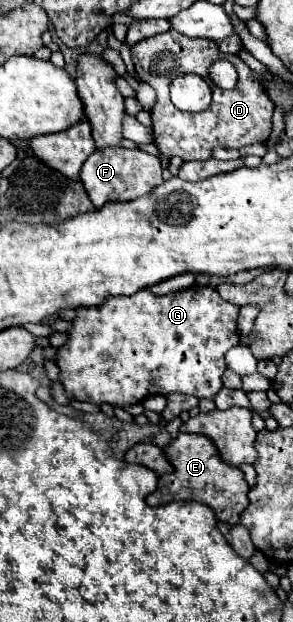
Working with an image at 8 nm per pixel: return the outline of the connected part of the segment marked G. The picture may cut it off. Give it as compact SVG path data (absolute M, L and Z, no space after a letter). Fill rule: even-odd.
M193 285L185 291L177 291L177 293L171 293L171 295L153 295L149 289L141 289L137 291L135 295L131 297L107 297L103 305L99 307L83 307L77 311L77 317L73 321L73 329L69 331L69 341L59 347L59 359L57 359L57 365L61 369L61 381L63 381L63 387L67 391L67 395L73 395L77 401L91 401L95 405L101 405L101 403L111 403L111 405L119 405L119 407L125 407L125 405L133 405L133 403L141 403L143 397L149 397L149 395L165 395L165 393L187 393L187 395L195 395L195 397L207 397L207 399L213 399L219 389L223 387L221 383L221 375L223 371L227 369L225 365L225 353L235 347L239 343L239 333L237 333L237 315L239 315L239 307L233 305L233 303L227 303L225 299L221 299L221 295L217 293L215 287L199 287L199 285Z

